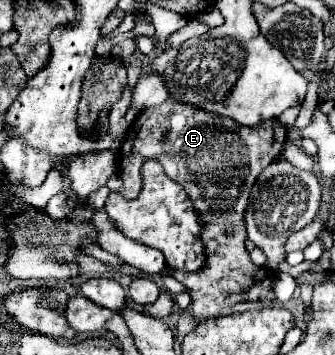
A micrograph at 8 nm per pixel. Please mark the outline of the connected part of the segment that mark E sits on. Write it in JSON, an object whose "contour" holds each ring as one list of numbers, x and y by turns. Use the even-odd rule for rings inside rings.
{"contour":[[166,98,166,102,162,102,156,112,144,114,142,110,126,132,120,148,120,194,126,200,136,200,142,190,142,164,146,160,158,160,164,166,166,176,184,186,188,198,194,204,194,210,202,220,206,266,196,272,166,268,170,276,186,286,192,298,192,316,196,320,220,316,226,308,246,300,248,290,258,284,260,268,252,264,244,246,244,212,254,180,270,162,280,156,284,142,286,128,278,120,266,120,258,126,246,128,230,118,210,114,174,98]]}

